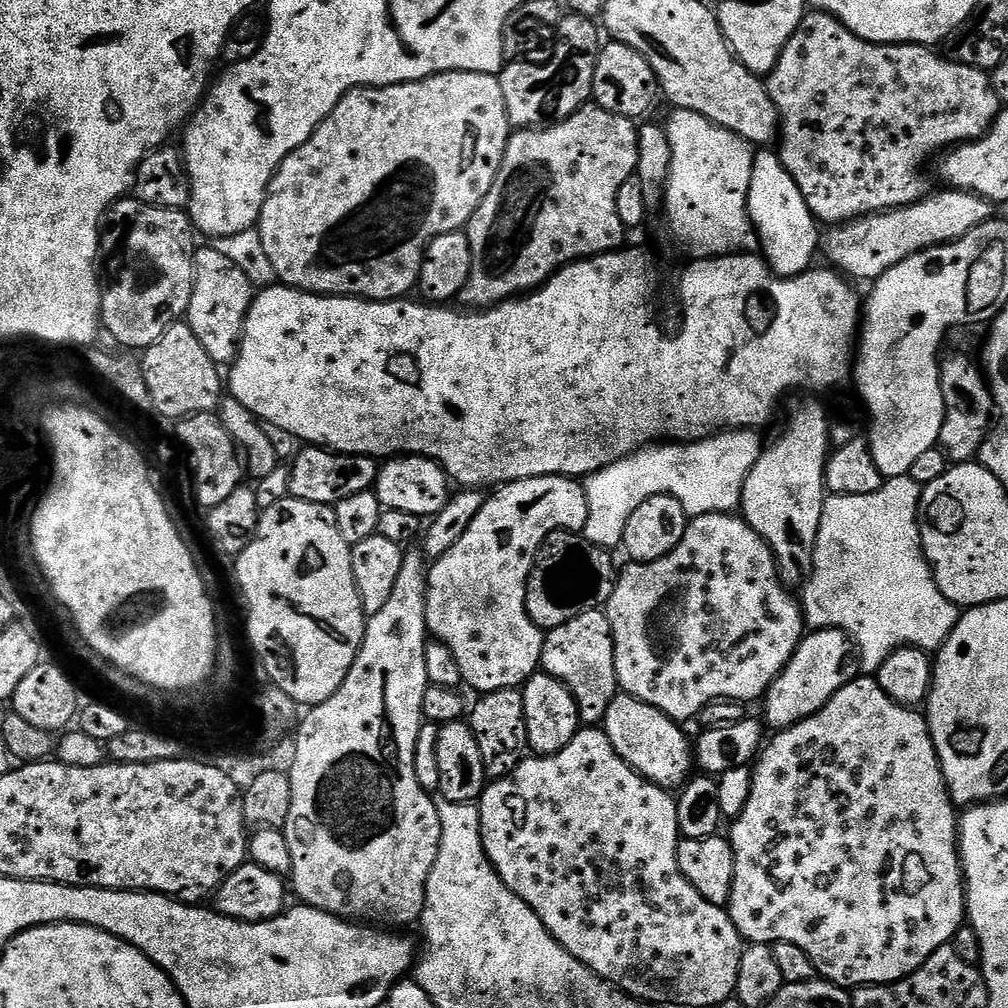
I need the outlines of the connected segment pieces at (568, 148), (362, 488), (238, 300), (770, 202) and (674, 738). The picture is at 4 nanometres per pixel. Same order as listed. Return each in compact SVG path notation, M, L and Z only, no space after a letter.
M585 106L579 112L575 112L570 118L555 124L539 128L521 128L513 131L508 137L506 154L502 158L502 166L494 178L494 186L490 186L490 194L486 194L486 198L482 198L478 210L466 225L472 265L470 266L470 278L459 294L459 303L472 310L493 308L496 304L502 304L506 300L511 300L521 294L527 294L539 288L541 284L546 283L559 268L564 267L566 264L573 264L575 260L587 260L594 256L602 256L605 252L617 251L623 245L620 243L623 242L624 235L626 235L622 218L618 218L618 189L622 186L622 182L626 182L626 178L635 176L637 166L637 125L633 121L627 120L624 116L610 114L610 110L602 110L595 106Z
M315 446L301 447L288 468L289 497L302 502L334 506L354 494L369 491L375 485L378 464L371 456L346 456L342 452L329 452Z
M211 246L201 247L197 251L196 277L186 322L217 366L228 366L235 361L253 295L252 283L246 278L246 274L242 274L242 270L238 270L238 266L234 266L234 262L230 262L230 258L218 254L218 250Z
M772 150L757 151L752 157L748 213L759 247L764 247L762 256L768 267L778 276L797 276L799 272L807 272L813 267L818 221L806 206L802 190L798 190L794 178L790 178L779 155L768 151Z
M618 694L610 702L602 721L602 730L610 738L617 754L628 763L640 776L645 776L650 782L654 782L659 788L676 790L681 787L693 775L694 772L694 748L688 744L688 736L683 732L681 725L670 719L665 712L659 712L654 706L643 704L635 700L633 696Z

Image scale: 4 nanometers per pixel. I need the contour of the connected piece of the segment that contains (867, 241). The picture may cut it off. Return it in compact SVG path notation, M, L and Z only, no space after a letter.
M943 191L937 196L929 194L923 200L905 208L893 208L891 212L877 212L874 216L861 216L858 220L829 231L832 233L828 236L827 263L837 264L832 266L853 281L873 282L892 266L898 265L915 252L961 239L980 223L993 219L993 205L980 196L975 196L973 192Z

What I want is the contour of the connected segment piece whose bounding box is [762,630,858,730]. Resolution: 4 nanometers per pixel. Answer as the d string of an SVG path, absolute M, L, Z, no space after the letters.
M816 630L805 635L782 674L768 687L762 701L765 716L763 719L769 725L772 723L773 729L790 728L799 720L805 720L815 712L820 712L822 706L830 702L830 698L838 689L856 679L858 656L854 645L848 638L841 639L841 644L836 644L836 636L837 633L832 630Z

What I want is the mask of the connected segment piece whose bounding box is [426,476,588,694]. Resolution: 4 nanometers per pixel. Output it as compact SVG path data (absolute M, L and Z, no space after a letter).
M539 476L538 478L526 478L525 480L515 480L512 484L506 484L495 489L493 496L489 495L485 499L482 510L470 522L466 534L446 550L442 558L436 560L428 569L428 593L426 594L426 622L428 623L429 633L439 643L445 644L454 654L454 662L458 662L461 681L465 685L476 691L476 694L493 692L494 690L506 690L507 688L520 688L531 676L537 675L541 667L540 659L544 649L545 633L528 616L526 610L526 594L528 593L528 579L532 573L532 567L536 564L536 555L538 550L544 545L544 540L551 532L565 531L577 534L583 533L588 517L588 499L584 493L583 483L579 479L570 476Z

